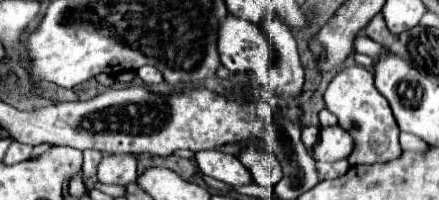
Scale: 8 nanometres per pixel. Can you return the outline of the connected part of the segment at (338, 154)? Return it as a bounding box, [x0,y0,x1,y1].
[312,125,354,163]

